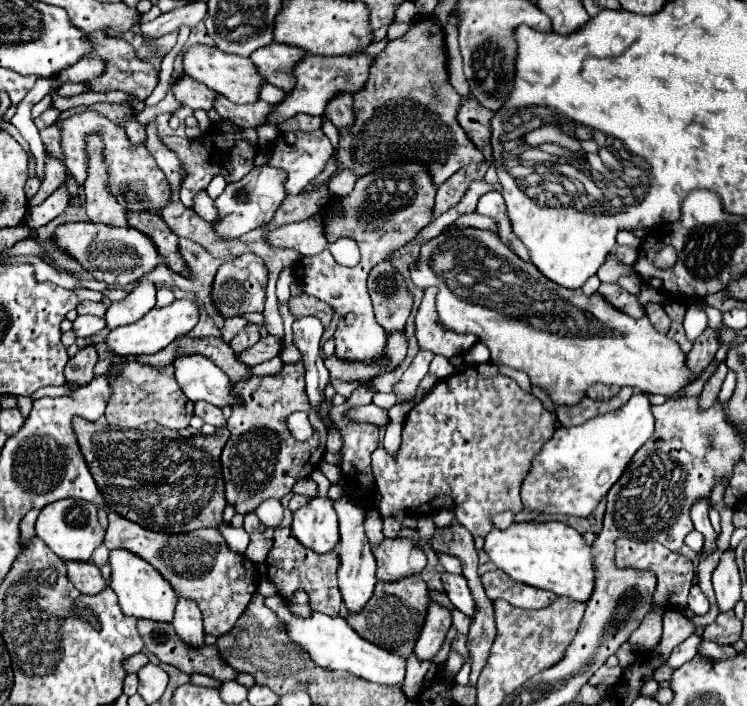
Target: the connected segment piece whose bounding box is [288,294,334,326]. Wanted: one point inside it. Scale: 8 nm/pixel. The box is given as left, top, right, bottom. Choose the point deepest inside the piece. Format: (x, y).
(304, 305)

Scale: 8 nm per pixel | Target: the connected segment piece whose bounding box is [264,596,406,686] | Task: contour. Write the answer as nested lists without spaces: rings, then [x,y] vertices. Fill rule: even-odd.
[[[270,596],[264,600],[264,604],[284,622],[286,626],[286,634],[288,638],[298,644],[300,648],[304,648],[310,656],[310,660],[326,670],[342,670],[342,672],[350,672],[358,678],[370,680],[370,682],[378,682],[378,684],[386,684],[386,686],[402,686],[404,674],[406,674],[406,662],[404,658],[400,658],[398,654],[392,654],[380,646],[374,646],[372,642],[360,638],[344,618],[336,616],[326,616],[320,612],[312,612],[310,616],[298,616],[292,614],[292,610],[288,608],[288,604],[280,598],[280,596]]]

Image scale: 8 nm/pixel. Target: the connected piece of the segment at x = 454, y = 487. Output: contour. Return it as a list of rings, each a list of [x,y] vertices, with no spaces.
[[[484,362],[484,364],[474,364],[470,368],[466,368],[464,372],[458,372],[458,374],[452,374],[448,378],[442,378],[436,382],[436,386],[432,388],[432,392],[428,392],[406,416],[406,420],[402,422],[402,444],[398,448],[396,454],[390,454],[386,448],[376,448],[374,454],[372,454],[372,472],[374,472],[374,478],[376,478],[376,484],[378,484],[378,492],[380,492],[380,498],[378,498],[378,510],[384,518],[392,518],[396,516],[398,512],[404,512],[404,514],[410,514],[410,516],[422,516],[422,508],[430,508],[430,510],[452,510],[456,520],[460,522],[460,526],[464,526],[472,538],[478,538],[478,536],[484,536],[488,534],[488,530],[492,530],[492,516],[498,514],[498,512],[504,512],[504,510],[512,510],[512,512],[518,512],[522,508],[522,500],[520,500],[520,486],[524,482],[524,478],[528,476],[530,472],[530,466],[532,466],[532,460],[534,456],[542,450],[542,446],[552,438],[556,430],[556,418],[540,404],[538,398],[534,398],[532,394],[526,394],[522,392],[522,388],[508,376],[500,374],[496,364],[492,362]]]

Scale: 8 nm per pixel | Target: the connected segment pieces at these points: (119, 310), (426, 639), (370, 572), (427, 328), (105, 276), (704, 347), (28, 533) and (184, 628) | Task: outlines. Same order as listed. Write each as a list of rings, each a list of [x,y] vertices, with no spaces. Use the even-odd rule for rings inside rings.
[[[144,280],[144,284],[136,284],[136,288],[130,292],[126,300],[112,302],[106,310],[106,324],[108,328],[118,328],[124,324],[132,324],[138,318],[142,318],[146,312],[150,312],[156,304],[156,288],[152,282]]]
[[[434,602],[430,604],[428,610],[430,612],[426,616],[424,630],[416,642],[414,654],[418,660],[432,662],[432,658],[440,652],[440,648],[446,640],[446,632],[452,626],[452,616],[450,616],[450,610],[446,610],[440,604],[434,604]]]
[[[340,498],[334,500],[334,510],[338,514],[338,528],[340,528],[340,544],[338,544],[338,556],[340,556],[340,568],[338,568],[338,584],[342,592],[342,600],[350,612],[360,612],[364,604],[370,600],[376,584],[376,560],[368,546],[368,538],[364,538],[364,508],[350,500]]]
[[[428,288],[422,298],[422,304],[418,308],[418,314],[416,314],[414,324],[416,324],[418,346],[420,346],[420,350],[430,350],[430,352],[442,354],[446,358],[460,356],[476,342],[476,338],[472,334],[456,334],[456,332],[448,332],[448,330],[436,326],[434,296],[436,296],[436,290]]]
[[[68,222],[56,230],[54,238],[64,250],[80,260],[82,266],[90,270],[96,280],[102,280],[110,286],[128,286],[132,282],[138,282],[160,264],[160,254],[152,238],[132,226]]]
[[[704,330],[704,334],[700,338],[696,338],[692,350],[686,354],[686,366],[692,374],[702,374],[710,362],[714,360],[714,354],[718,350],[718,342],[716,336],[712,334],[712,330]]]
[[[32,508],[24,518],[22,518],[22,522],[20,522],[20,530],[22,530],[22,540],[28,540],[28,538],[32,538],[32,536],[36,536],[34,534],[34,522],[36,522],[36,518],[38,518],[38,508]]]
[[[178,596],[174,620],[172,620],[178,636],[188,642],[190,646],[202,646],[204,644],[204,628],[202,628],[202,614],[196,608],[196,602],[192,598]]]

